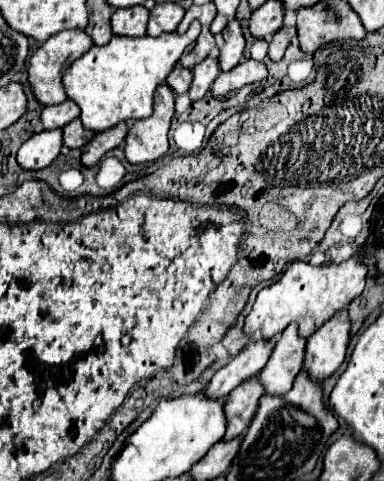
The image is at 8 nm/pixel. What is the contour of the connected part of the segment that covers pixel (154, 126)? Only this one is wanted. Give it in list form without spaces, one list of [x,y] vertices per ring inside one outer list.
[[[160,84],[154,96],[154,114],[148,120],[134,120],[126,136],[126,160],[142,164],[164,156],[170,148],[168,130],[174,118],[174,92]]]

